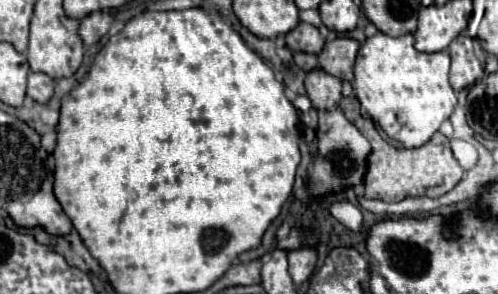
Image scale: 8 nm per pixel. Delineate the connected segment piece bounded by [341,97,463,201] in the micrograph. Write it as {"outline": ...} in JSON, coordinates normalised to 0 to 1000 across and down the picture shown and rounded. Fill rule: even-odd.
{"outline":[[[689,330],[685,371],[693,398],[725,439],[741,473],[749,514],[741,527],[741,575],[733,595],[733,670],[769,677],[769,684],[805,684],[817,670],[886,670],[906,650],[930,602],[930,575],[902,507],[902,473],[886,452],[873,452],[853,493],[837,507],[793,507],[785,500],[753,439],[741,398],[729,398],[721,378],[721,344],[713,330]]]}

